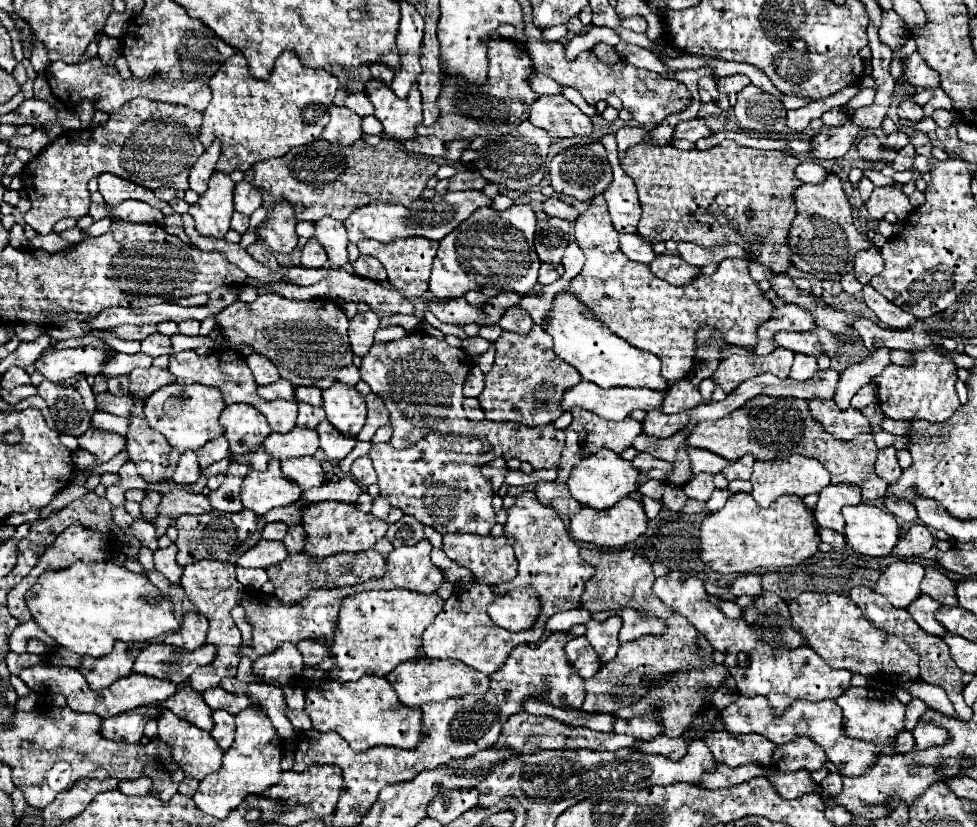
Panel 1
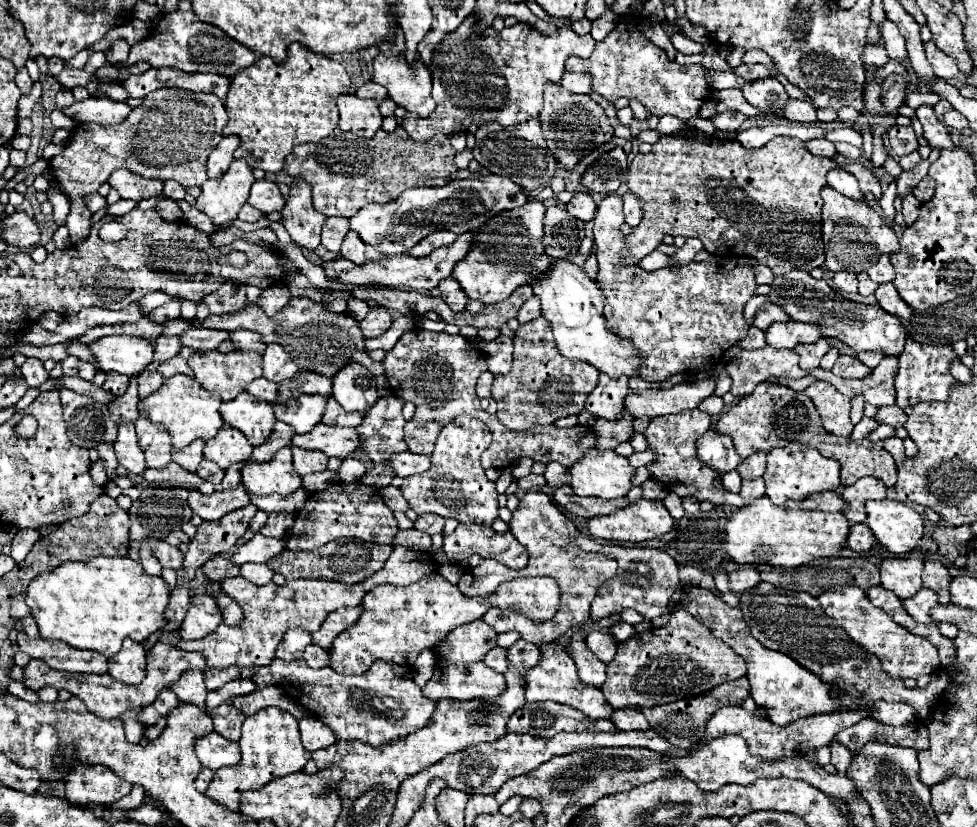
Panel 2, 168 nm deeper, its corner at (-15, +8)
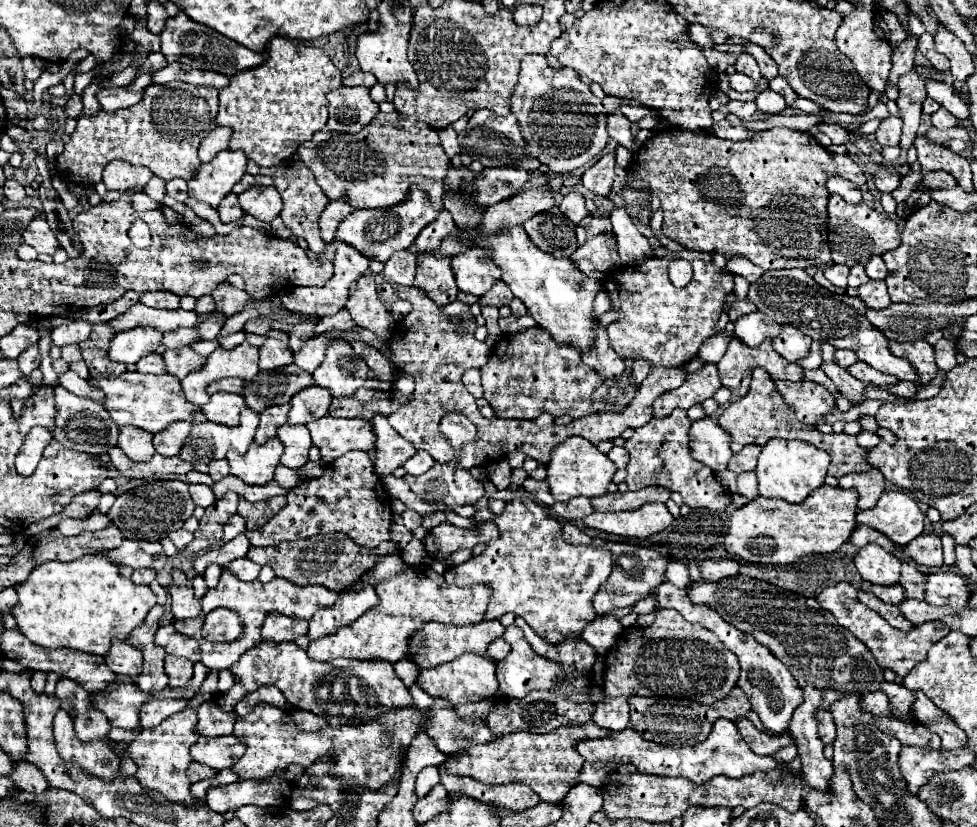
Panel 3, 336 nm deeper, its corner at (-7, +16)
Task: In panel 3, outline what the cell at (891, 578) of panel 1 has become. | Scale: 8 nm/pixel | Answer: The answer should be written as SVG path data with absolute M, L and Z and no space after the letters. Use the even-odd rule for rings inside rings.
M868 544L868 548L858 550L854 564L856 564L862 580L866 580L870 584L892 586L892 584L898 584L898 580L900 580L902 560L876 544Z

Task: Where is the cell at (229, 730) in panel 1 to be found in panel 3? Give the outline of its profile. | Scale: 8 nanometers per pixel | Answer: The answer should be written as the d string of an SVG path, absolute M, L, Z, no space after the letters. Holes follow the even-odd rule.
M216 700L202 702L197 708L198 728L202 736L228 736L234 730L236 714L234 712L224 712Z

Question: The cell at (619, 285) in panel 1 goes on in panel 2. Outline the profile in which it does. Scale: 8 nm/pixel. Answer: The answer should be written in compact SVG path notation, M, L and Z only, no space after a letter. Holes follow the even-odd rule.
M620 196L604 198L596 208L594 216L594 244L600 266L596 284L606 296L606 306L604 306L606 328L618 338L630 340L642 358L638 376L646 382L664 382L674 374L690 374L700 368L716 366L724 350L734 346L748 332L748 324L744 322L742 310L758 286L752 276L752 268L738 264L728 270L722 268L718 260L710 258L704 262L690 262L686 266L668 266L654 272L644 272L640 266L624 264L622 256L624 236L620 232L620 224L624 224L622 198Z

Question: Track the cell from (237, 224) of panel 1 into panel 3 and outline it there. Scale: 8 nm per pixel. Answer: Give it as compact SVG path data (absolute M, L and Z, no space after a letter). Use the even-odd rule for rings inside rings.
M234 192L228 194L228 196L220 202L220 206L218 206L216 210L218 210L222 222L234 222L234 220L240 220L240 218L244 216L244 210L240 208L238 196L236 196Z

